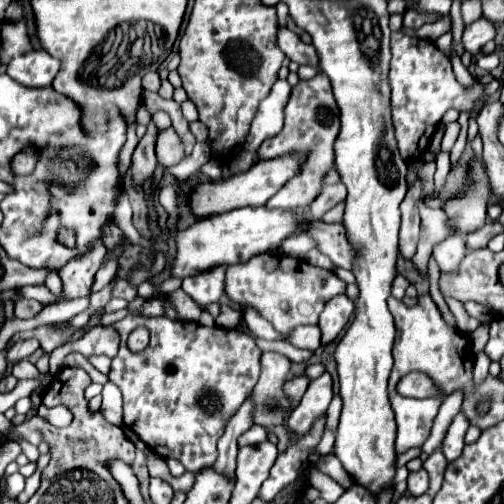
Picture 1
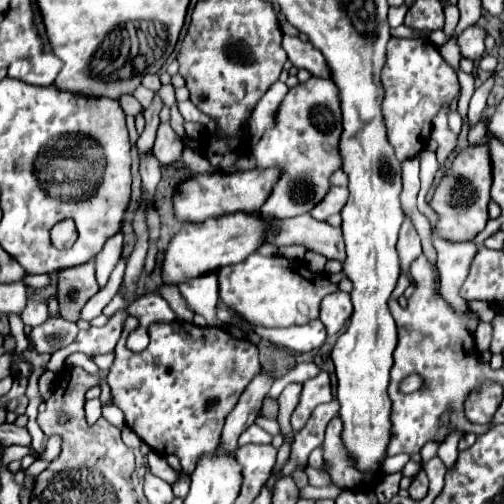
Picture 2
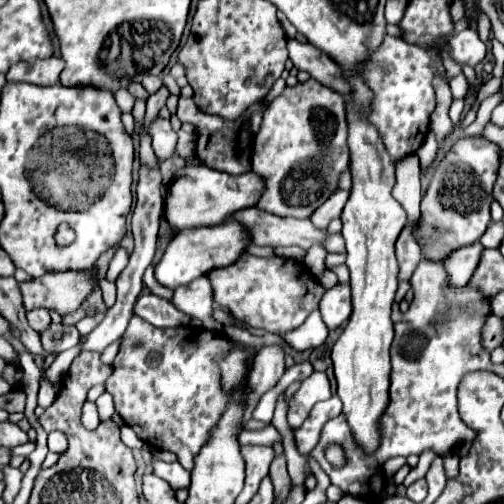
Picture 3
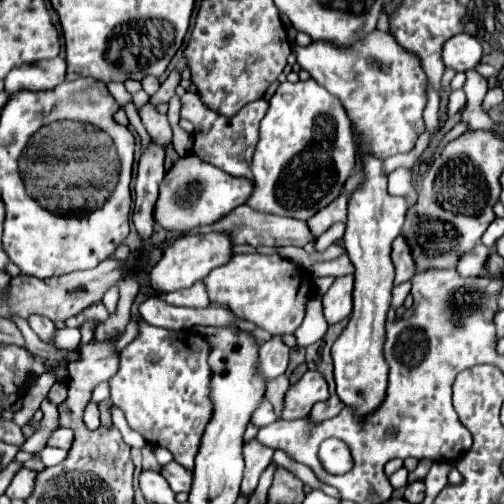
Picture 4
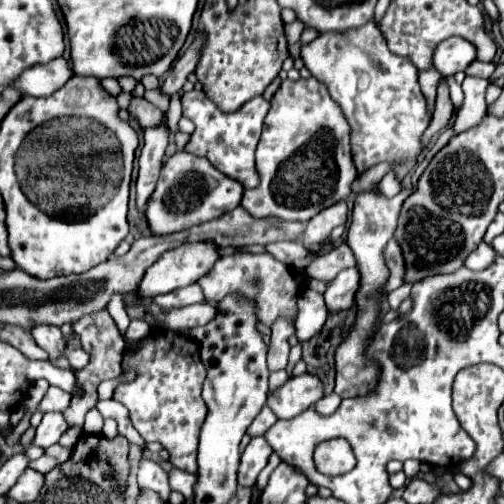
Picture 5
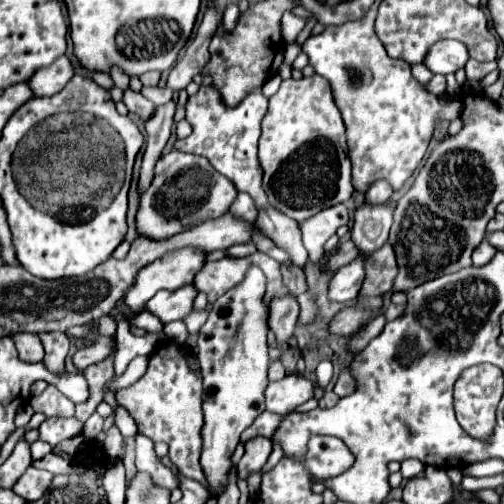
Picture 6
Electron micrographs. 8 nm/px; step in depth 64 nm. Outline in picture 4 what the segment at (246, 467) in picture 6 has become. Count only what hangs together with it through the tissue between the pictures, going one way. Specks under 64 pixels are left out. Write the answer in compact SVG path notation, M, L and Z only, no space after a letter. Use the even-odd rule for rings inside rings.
M256 438L244 444L244 478L242 478L242 494L252 494L256 490L260 474L266 470L266 466L272 462L274 450L258 442Z

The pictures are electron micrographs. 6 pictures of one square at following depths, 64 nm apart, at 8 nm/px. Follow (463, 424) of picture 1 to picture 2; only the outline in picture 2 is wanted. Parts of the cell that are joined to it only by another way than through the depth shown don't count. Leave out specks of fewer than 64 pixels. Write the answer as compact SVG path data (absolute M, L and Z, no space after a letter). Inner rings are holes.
M452 432L452 436L448 436L448 440L438 448L438 456L448 470L454 466L454 462L458 458L458 440L460 438L462 438L462 434Z

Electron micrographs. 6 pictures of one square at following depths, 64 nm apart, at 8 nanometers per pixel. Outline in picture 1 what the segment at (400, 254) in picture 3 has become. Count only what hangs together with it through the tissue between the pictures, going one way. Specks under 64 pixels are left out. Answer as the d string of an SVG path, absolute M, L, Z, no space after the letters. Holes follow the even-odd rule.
M420 182L406 194L400 210L402 210L402 224L400 224L400 254L404 260L410 260L416 254L418 238L420 238L420 216L418 216L418 196L420 196Z

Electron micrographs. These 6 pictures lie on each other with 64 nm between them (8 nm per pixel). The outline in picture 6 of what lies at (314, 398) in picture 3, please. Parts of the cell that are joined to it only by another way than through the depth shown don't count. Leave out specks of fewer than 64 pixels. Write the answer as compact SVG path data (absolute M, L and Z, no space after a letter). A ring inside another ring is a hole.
M284 376L278 382L268 382L266 388L266 410L276 414L290 414L296 406L304 404L314 396L314 382L302 376Z

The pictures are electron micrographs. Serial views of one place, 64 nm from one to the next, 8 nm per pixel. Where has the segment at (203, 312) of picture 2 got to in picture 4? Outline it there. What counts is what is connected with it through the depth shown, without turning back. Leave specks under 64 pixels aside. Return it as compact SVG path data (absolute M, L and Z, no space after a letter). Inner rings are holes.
M196 282L192 288L188 290L176 290L176 292L168 292L168 294L160 294L160 300L164 300L166 304L172 306L190 306L190 308L206 308L210 304L208 294L204 292L204 284Z

